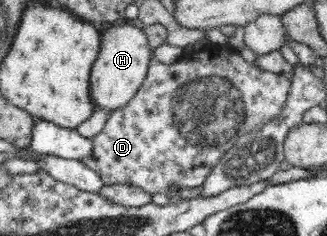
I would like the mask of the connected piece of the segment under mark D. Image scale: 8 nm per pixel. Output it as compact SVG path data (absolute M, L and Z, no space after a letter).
M208 42L173 64L163 64L151 54L147 76L135 97L123 108L110 112L101 132L91 139L91 152L79 161L97 172L105 185L136 186L150 195L165 193L169 186L197 188L233 148L238 136L258 131L279 116L290 89L289 75L259 69L226 45Z

